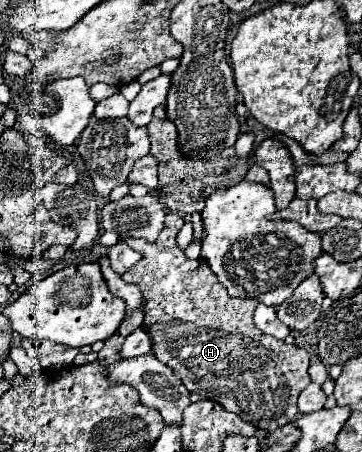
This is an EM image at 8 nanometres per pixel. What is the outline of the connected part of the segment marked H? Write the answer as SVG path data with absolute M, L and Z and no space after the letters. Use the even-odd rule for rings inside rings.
M165 216L165 228L159 232L155 242L145 239L121 236L120 240L135 251L141 253L141 260L131 266L123 278L131 284L137 284L143 294L145 322L147 332L151 336L153 354L165 366L169 366L175 376L187 386L187 390L197 392L201 398L211 398L219 402L229 412L239 414L243 420L253 422L261 430L275 432L277 428L293 422L299 414L297 398L303 388L311 384L309 378L309 354L299 346L289 346L283 340L273 336L265 336L253 322L253 312L257 308L257 300L249 298L231 298L225 292L225 286L217 280L215 272L207 267L203 259L189 260L177 246L175 236L183 226L181 216Z

